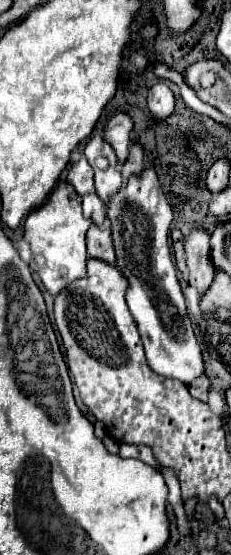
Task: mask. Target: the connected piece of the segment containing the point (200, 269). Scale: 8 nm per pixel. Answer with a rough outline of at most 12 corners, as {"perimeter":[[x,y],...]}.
{"perimeter":[[195,228],[185,240],[189,284],[203,296],[215,266],[209,236]]}

